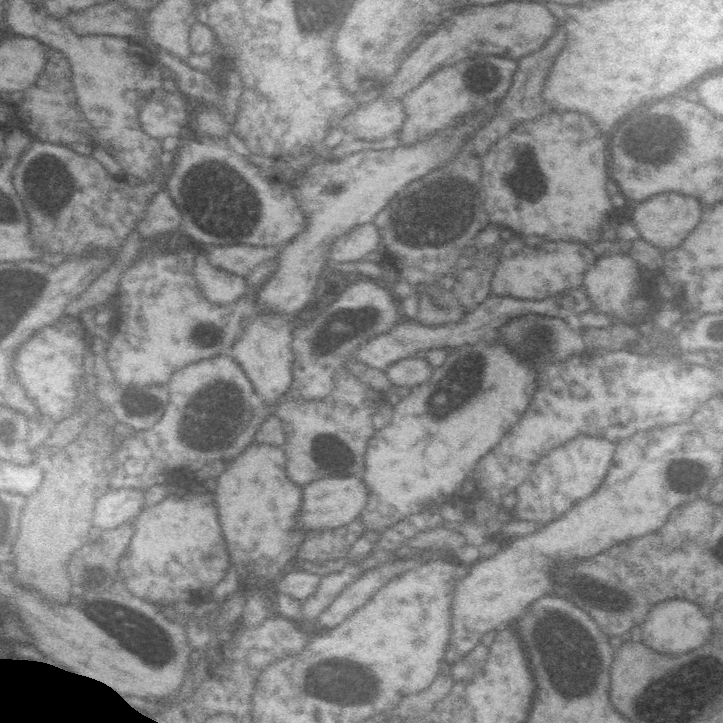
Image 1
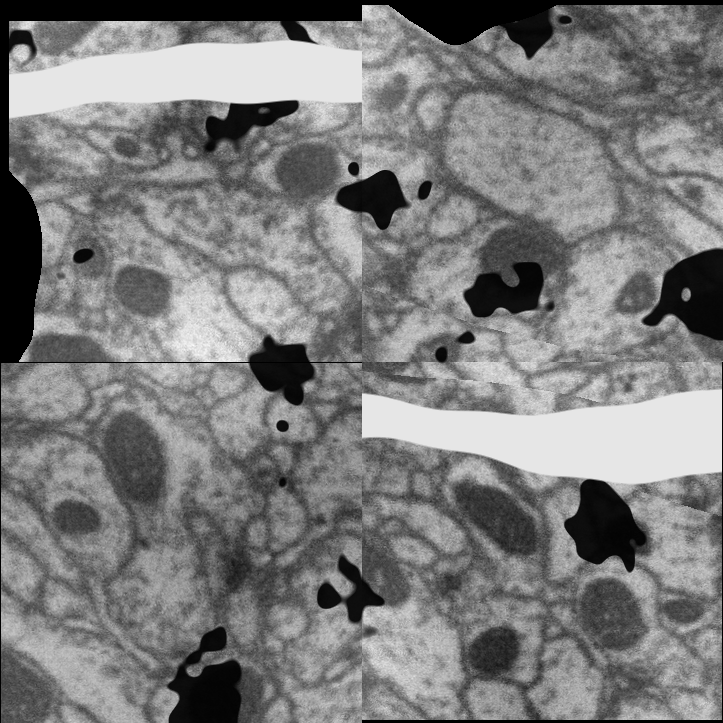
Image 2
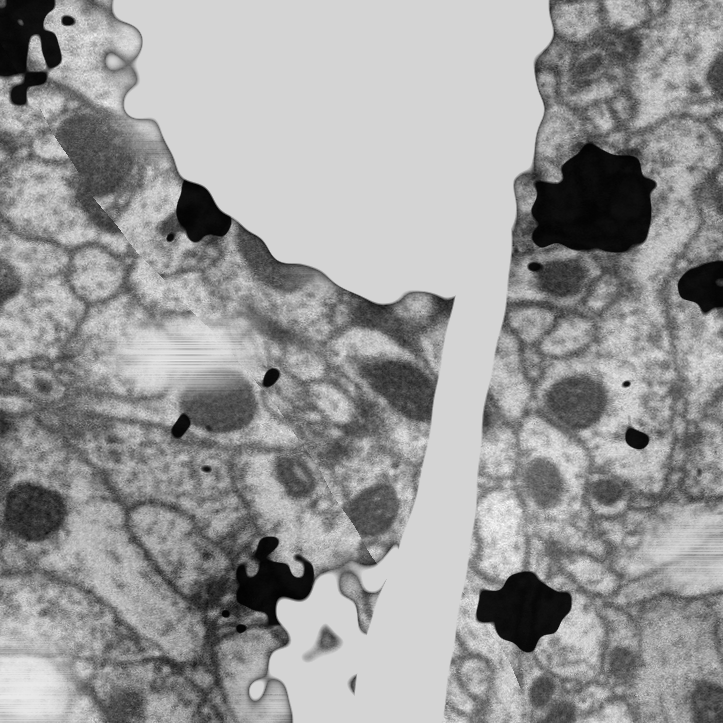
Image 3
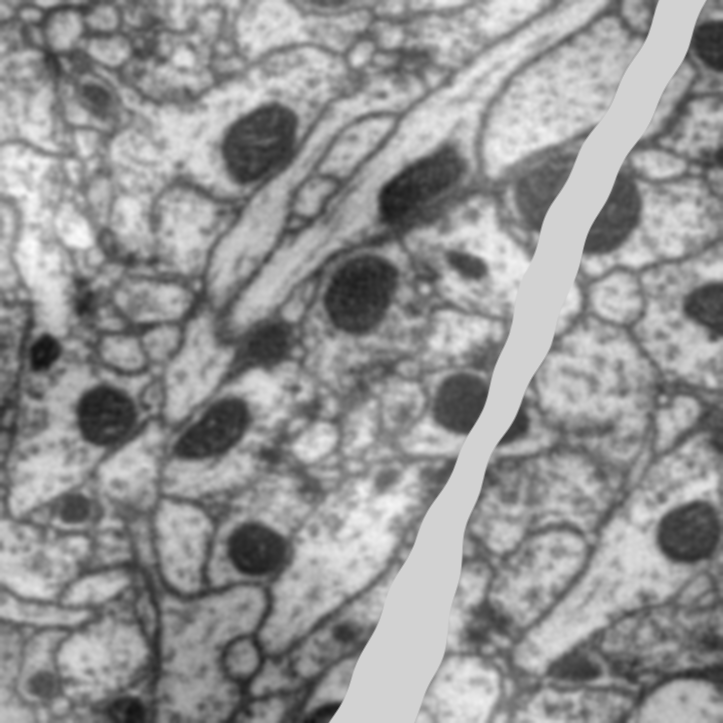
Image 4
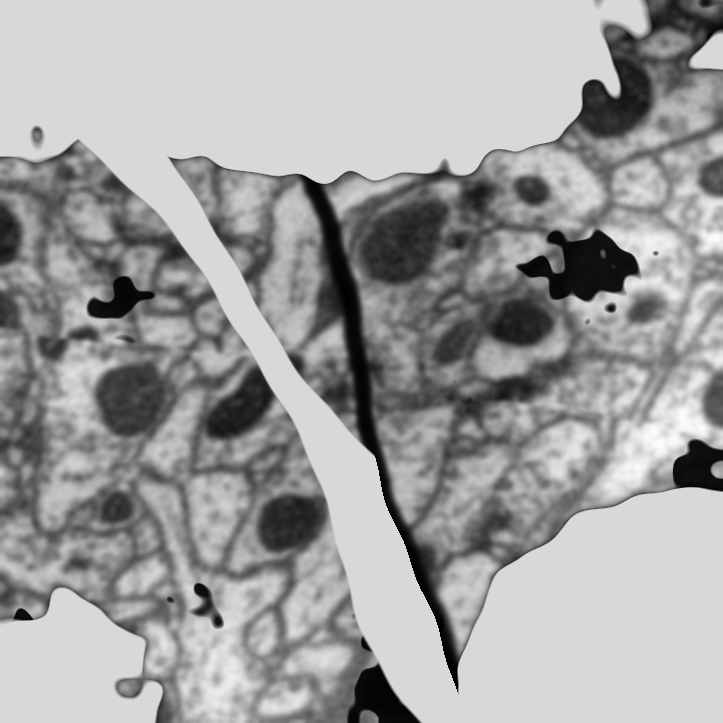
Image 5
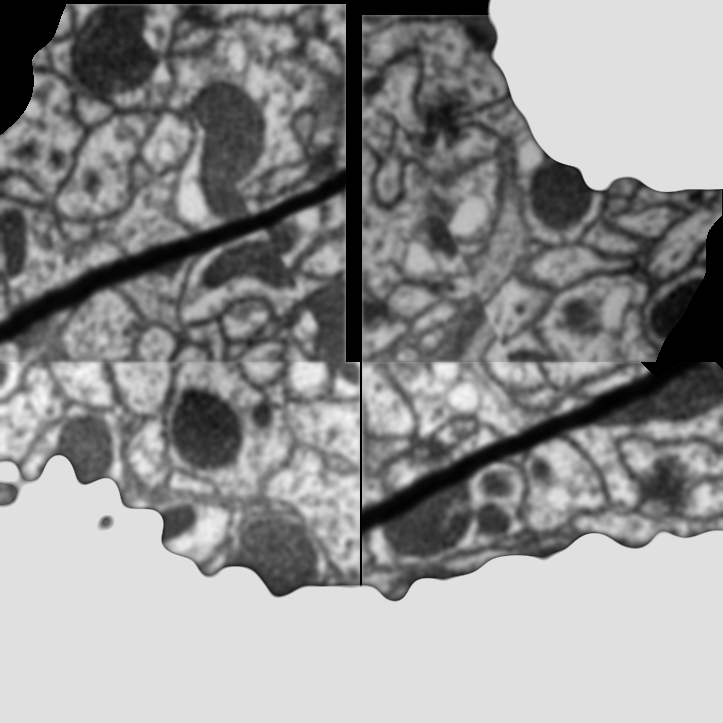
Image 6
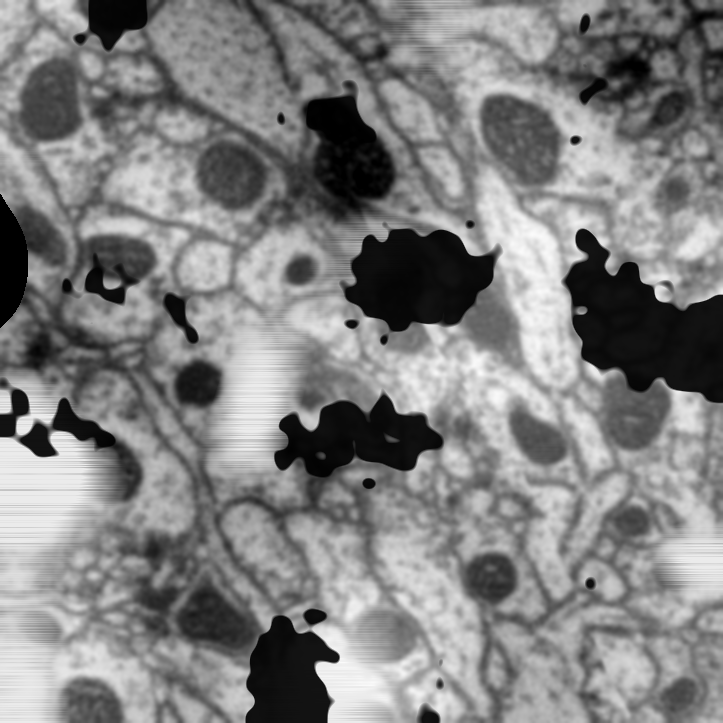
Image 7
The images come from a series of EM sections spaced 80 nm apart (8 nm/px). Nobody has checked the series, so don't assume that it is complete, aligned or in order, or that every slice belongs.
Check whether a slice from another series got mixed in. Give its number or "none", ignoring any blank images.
6

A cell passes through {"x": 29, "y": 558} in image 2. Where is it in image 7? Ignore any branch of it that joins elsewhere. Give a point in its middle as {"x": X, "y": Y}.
{"x": 413, "y": 114}

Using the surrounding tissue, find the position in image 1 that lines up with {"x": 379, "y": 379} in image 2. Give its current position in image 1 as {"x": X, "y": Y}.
{"x": 456, "y": 250}

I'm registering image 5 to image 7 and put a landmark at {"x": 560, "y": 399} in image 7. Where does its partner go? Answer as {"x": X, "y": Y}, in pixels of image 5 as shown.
{"x": 214, "y": 376}

